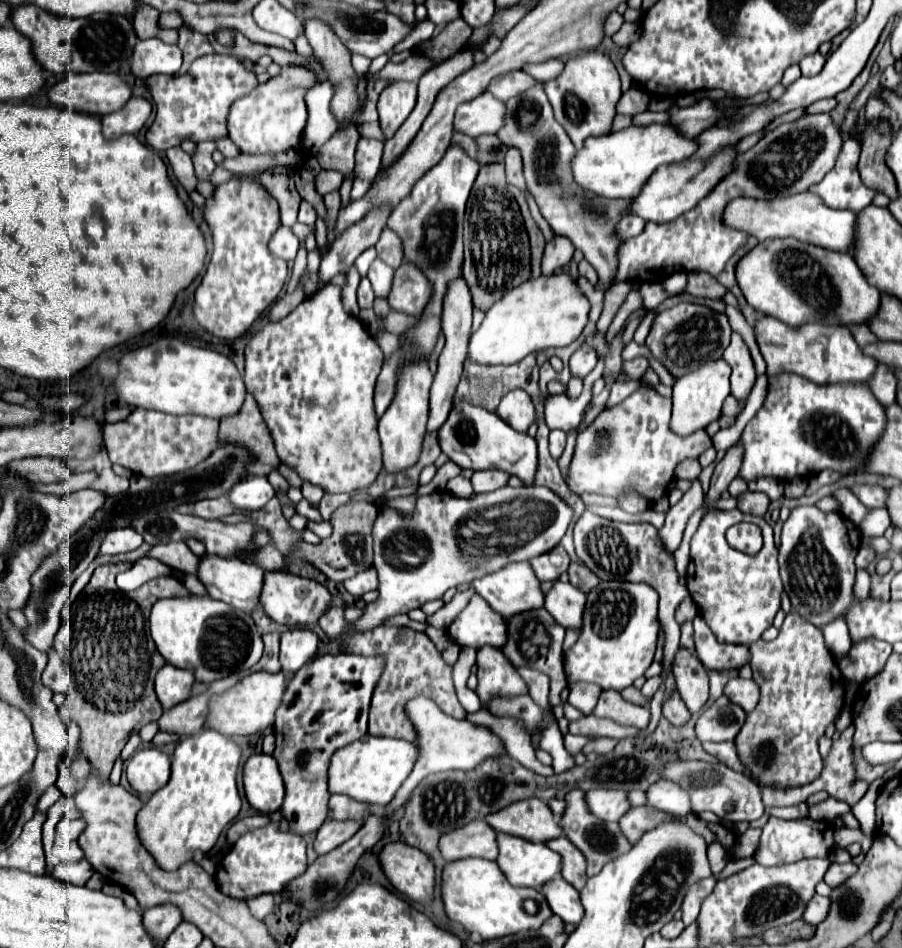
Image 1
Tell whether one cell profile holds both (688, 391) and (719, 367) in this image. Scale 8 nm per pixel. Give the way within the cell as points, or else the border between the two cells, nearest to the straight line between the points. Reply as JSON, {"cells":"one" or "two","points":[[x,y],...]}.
{"cells":"one","points":[[694,387]]}

